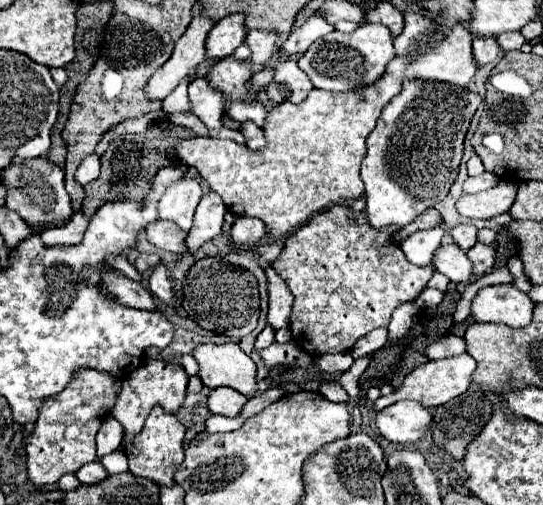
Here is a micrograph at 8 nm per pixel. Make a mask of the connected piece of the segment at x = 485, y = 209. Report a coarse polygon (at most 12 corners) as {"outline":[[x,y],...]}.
{"outline":[[511,181],[463,195],[457,211],[469,219],[507,213],[517,185]]}

